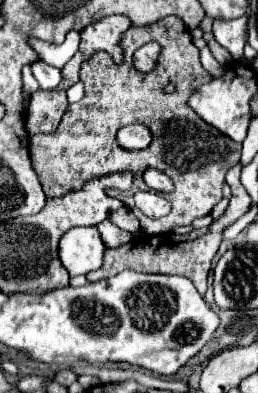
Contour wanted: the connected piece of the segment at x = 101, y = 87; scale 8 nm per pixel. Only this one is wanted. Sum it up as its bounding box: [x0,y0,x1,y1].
[30,16,242,236]

